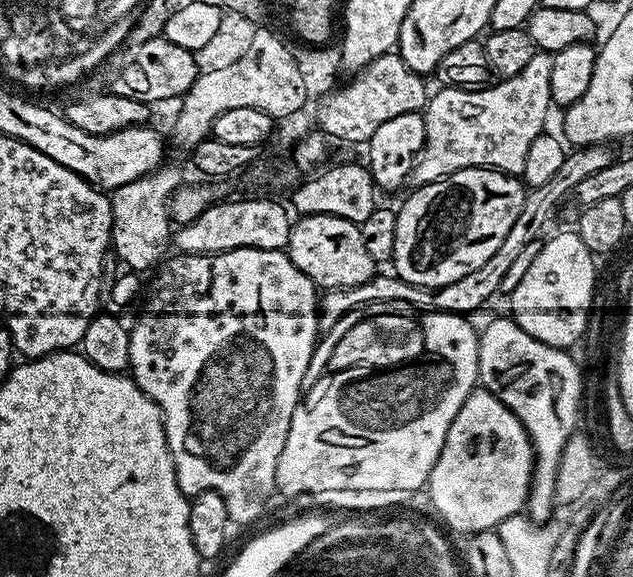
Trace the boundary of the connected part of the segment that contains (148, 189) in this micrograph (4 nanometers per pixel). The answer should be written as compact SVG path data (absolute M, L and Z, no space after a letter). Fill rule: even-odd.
M163 165L161 168L152 171L147 176L140 177L139 180L132 180L131 183L124 184L123 187L112 190L110 201L112 203L112 252L126 264L128 270L143 273L143 270L154 268L171 241L172 228L169 215L169 199L177 192L184 182L183 175L179 168Z

